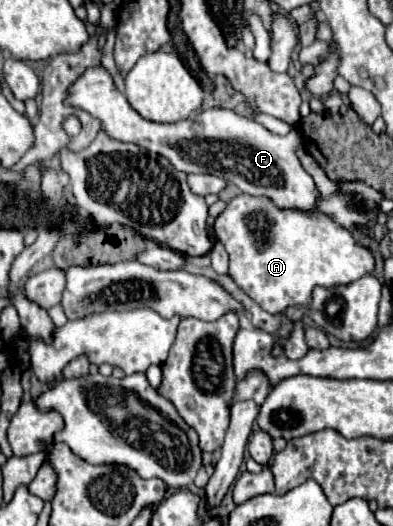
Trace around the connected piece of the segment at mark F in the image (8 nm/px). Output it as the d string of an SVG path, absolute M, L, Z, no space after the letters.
M88 68L70 88L66 104L82 108L98 118L108 136L162 154L182 172L220 176L246 194L270 198L278 208L298 208L302 212L318 208L320 190L296 156L296 150L302 146L300 130L296 126L292 126L290 134L278 136L256 120L244 118L226 108L202 110L174 124L150 122L128 104L122 92L116 90L112 76L104 68Z

